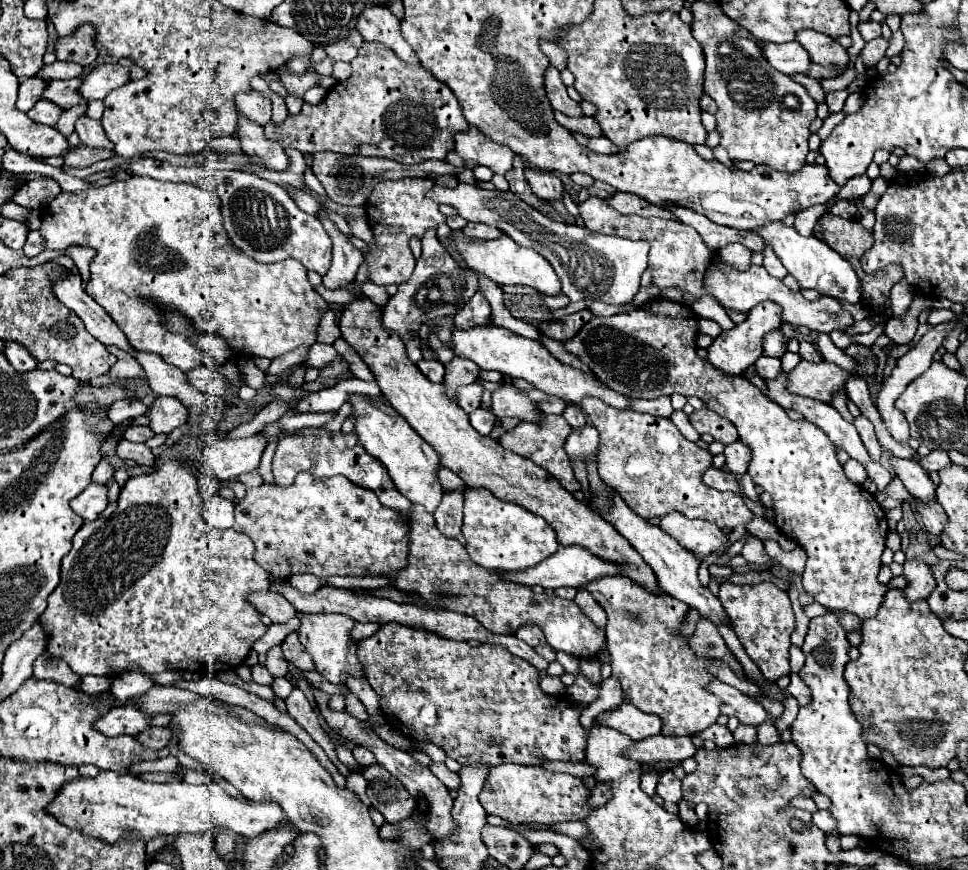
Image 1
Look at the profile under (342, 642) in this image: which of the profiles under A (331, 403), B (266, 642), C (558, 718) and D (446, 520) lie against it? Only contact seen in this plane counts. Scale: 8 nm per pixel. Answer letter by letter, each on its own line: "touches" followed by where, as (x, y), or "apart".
A: apart
B: touches (300, 621)
C: touches (360, 660)
D: apart

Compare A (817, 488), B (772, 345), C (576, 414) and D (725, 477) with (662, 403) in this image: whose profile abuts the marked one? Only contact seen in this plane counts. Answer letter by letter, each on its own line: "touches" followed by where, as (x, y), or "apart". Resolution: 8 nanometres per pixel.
A: touches (648, 399)
B: apart
C: apart
D: apart

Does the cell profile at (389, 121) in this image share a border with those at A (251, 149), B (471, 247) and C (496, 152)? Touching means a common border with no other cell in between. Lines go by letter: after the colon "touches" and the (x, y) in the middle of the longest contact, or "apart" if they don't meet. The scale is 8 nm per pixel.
A: touches (272, 140)
B: apart
C: touches (458, 132)

